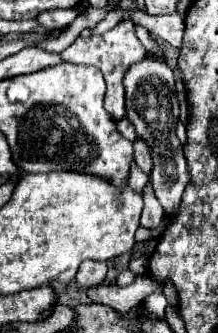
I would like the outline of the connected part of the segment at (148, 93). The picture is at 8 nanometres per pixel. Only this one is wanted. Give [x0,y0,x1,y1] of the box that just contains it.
[124,55,190,217]

